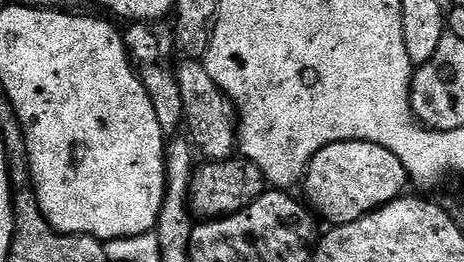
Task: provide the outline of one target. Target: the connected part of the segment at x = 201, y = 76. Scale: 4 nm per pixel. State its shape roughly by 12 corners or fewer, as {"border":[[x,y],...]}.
{"border":[[189,57],[177,64],[184,131],[203,160],[238,147],[233,103]]}

